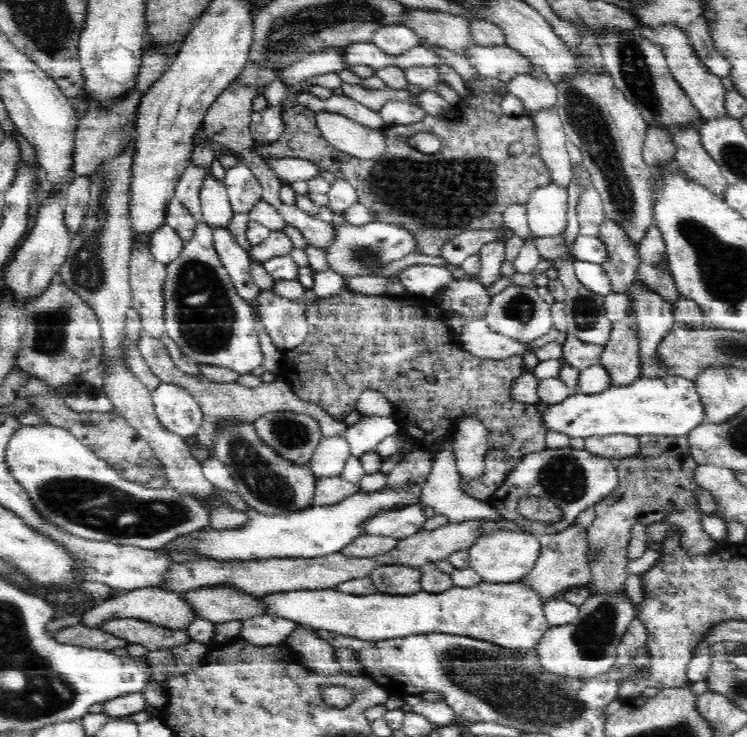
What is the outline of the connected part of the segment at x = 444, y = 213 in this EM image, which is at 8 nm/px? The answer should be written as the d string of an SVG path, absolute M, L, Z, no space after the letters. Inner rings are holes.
M496 94L470 95L452 110L457 110L457 115L450 116L446 120L429 115L424 121L412 124L414 128L428 125L430 132L441 140L441 148L436 154L422 154L416 148L412 148L406 142L408 140L406 134L410 132L406 126L390 126L386 132L383 132L386 138L384 153L376 158L361 160L332 147L317 128L316 113L302 105L296 105L284 112L282 119L285 130L274 144L261 146L254 143L252 149L264 161L268 161L269 158L312 161L326 172L348 181L348 184L356 189L358 203L378 216L375 221L396 224L410 230L416 237L414 240L416 252L428 256L441 256L442 246L464 231L504 227L503 214L508 206L516 204L526 206L528 197L535 188L546 186L551 182L550 171L540 157L535 123L528 115L507 116L504 114L502 97ZM514 142L524 145L524 152L518 156L511 156L508 153L510 145Z

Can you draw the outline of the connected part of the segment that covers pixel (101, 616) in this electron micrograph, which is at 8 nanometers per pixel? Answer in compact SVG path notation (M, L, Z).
M140 588L125 593L118 594L116 597L97 604L94 608L89 608L88 612L80 615L82 618L82 625L89 627L91 630L99 628L108 620L116 618L137 618L137 620L145 620L151 624L164 625L165 628L186 630L194 620L196 620L196 613L192 609L190 603L186 603L182 599L182 595L172 593L164 590L157 590L156 588Z

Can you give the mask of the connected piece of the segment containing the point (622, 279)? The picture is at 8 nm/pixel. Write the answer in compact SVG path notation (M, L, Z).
M608 217L599 228L599 239L608 252L601 267L610 279L613 292L624 293L628 284L632 284L640 264L637 250L620 225L608 220Z

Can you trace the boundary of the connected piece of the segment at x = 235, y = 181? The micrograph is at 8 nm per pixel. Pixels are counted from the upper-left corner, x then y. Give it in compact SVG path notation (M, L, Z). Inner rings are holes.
M238 162L225 172L222 182L235 214L249 214L262 200L262 185L243 162Z

